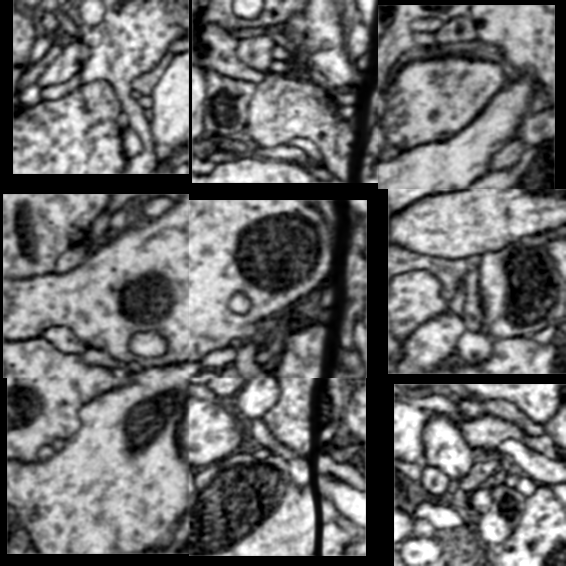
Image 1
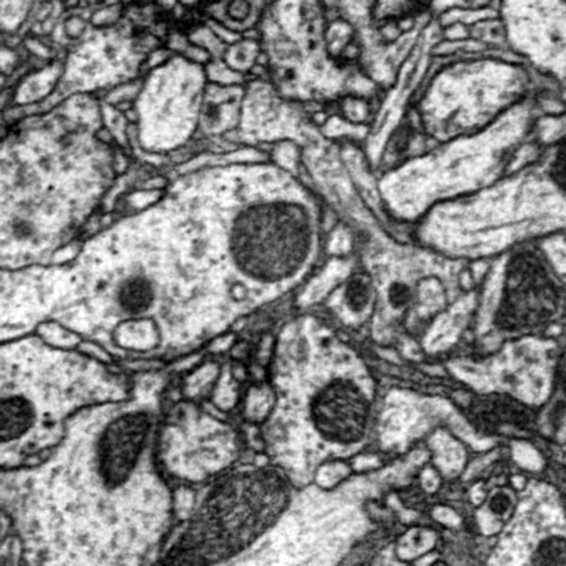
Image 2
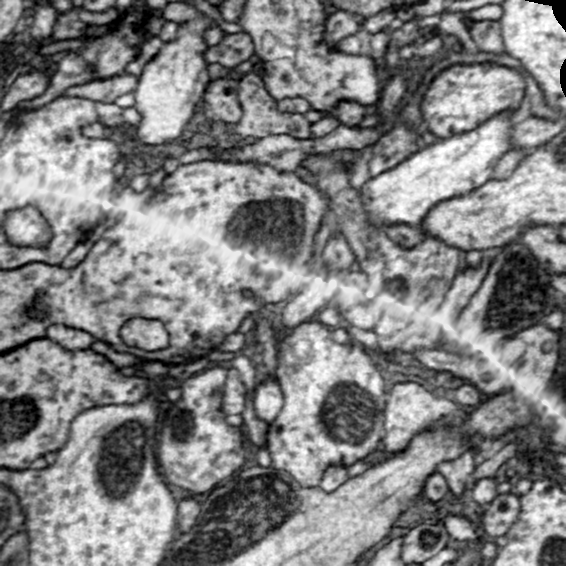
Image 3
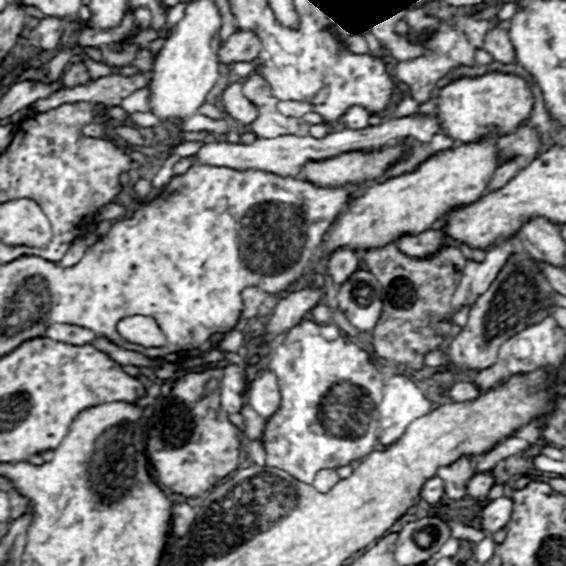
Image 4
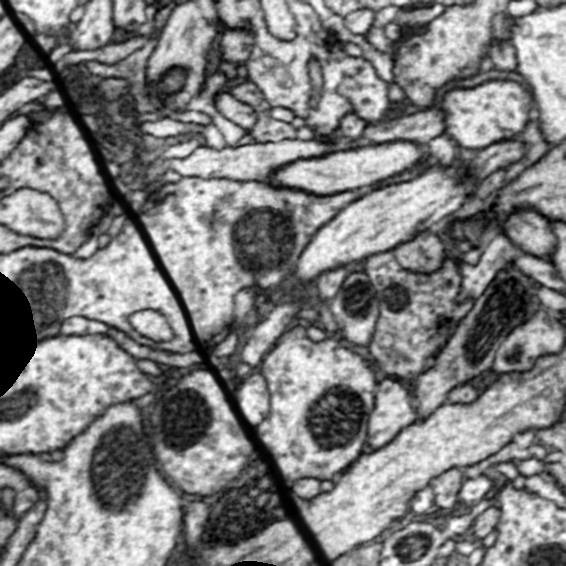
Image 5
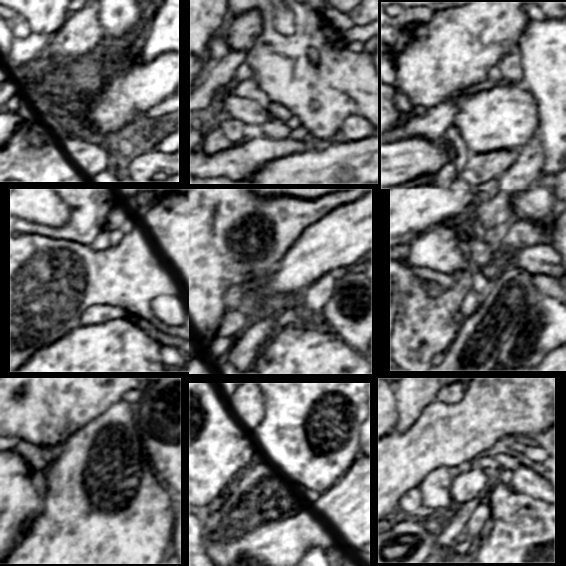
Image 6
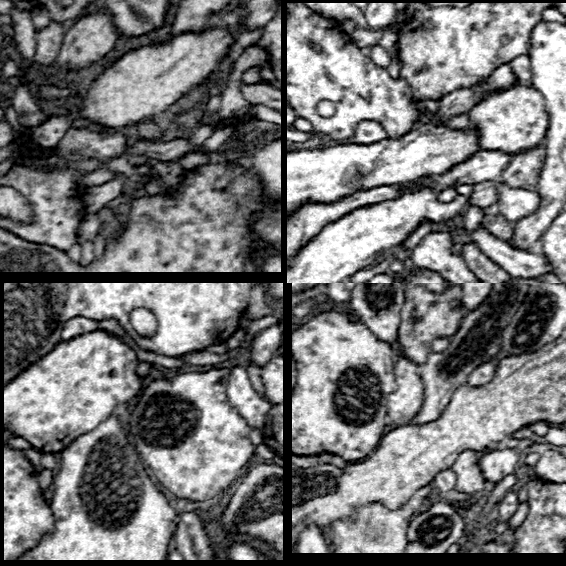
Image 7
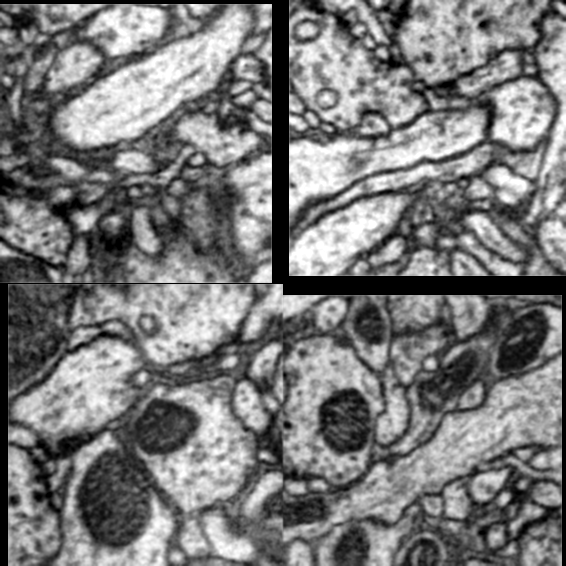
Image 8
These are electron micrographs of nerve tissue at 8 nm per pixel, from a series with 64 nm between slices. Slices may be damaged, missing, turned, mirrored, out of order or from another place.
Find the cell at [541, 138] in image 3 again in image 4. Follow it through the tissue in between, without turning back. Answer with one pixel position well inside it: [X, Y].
[524, 142]

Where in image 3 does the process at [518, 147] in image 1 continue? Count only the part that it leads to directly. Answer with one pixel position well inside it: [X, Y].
[509, 162]

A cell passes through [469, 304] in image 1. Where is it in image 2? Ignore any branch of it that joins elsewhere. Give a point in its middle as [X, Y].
[479, 267]

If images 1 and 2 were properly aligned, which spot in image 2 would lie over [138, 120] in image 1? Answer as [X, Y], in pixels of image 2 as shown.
[119, 135]

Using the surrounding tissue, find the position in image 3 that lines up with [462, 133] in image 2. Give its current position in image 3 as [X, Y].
[457, 131]

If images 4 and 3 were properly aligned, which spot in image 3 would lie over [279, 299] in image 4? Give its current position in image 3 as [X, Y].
[285, 301]

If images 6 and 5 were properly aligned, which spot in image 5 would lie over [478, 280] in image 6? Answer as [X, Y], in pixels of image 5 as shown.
[467, 286]

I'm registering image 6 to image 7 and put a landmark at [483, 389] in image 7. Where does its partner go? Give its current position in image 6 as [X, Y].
[455, 405]

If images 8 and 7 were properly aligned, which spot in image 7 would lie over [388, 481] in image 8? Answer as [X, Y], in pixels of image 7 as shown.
[400, 456]

